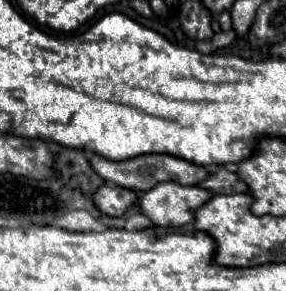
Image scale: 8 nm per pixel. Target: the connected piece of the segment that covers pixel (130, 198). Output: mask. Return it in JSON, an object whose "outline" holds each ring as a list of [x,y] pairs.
{"outline":[[[100,186],[100,190],[96,190],[96,194],[92,196],[96,208],[106,214],[106,216],[122,216],[132,202],[136,200],[136,192],[120,188],[120,186]]]}

